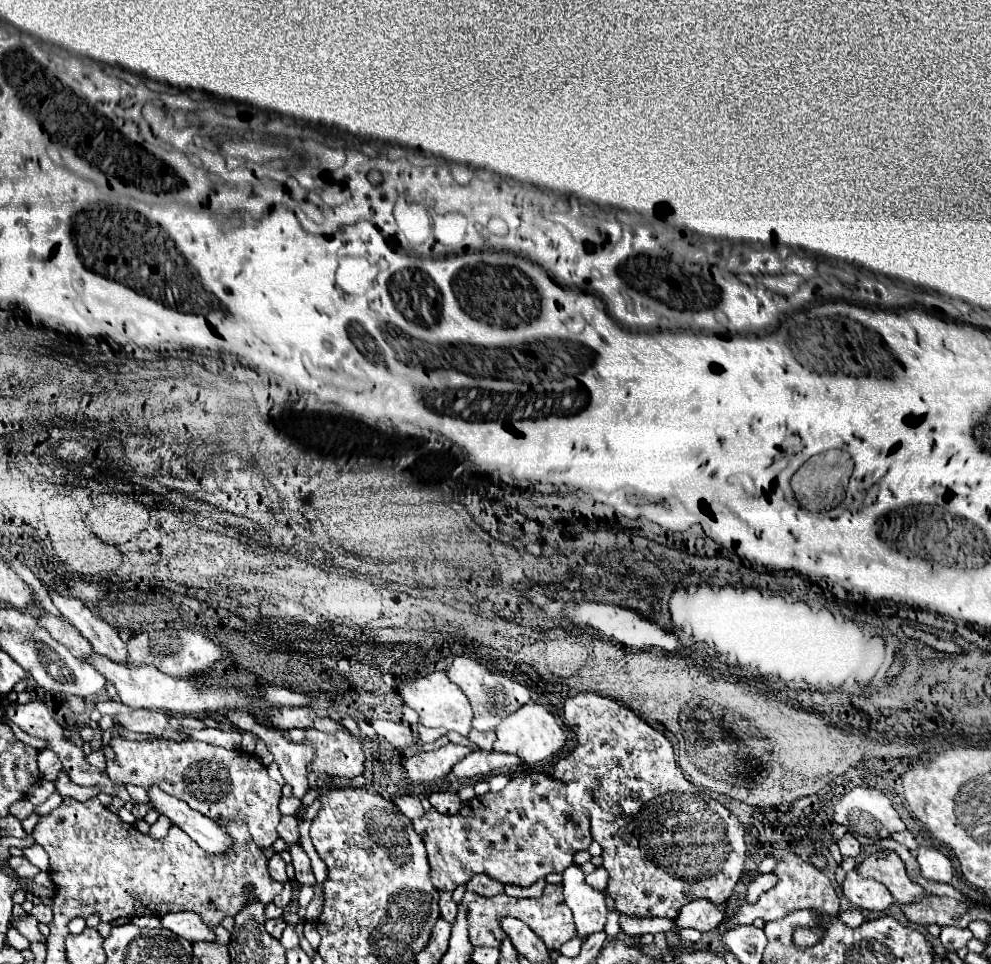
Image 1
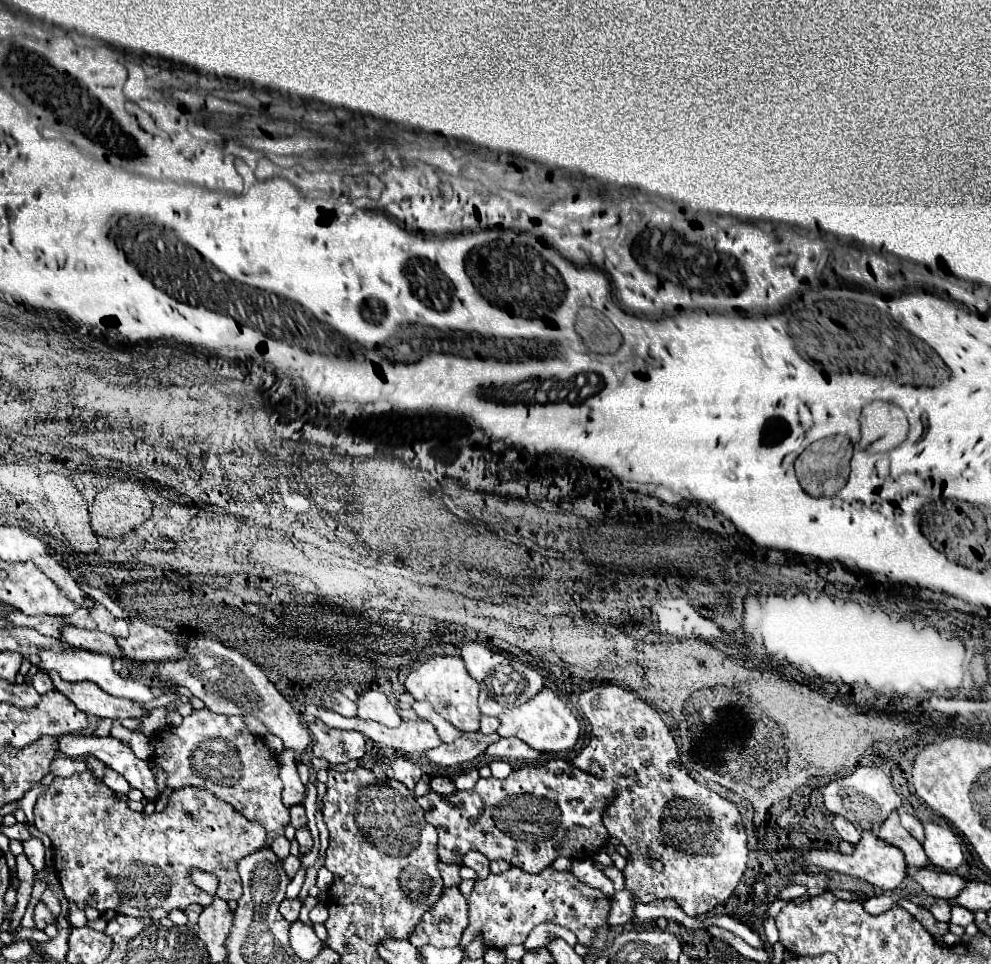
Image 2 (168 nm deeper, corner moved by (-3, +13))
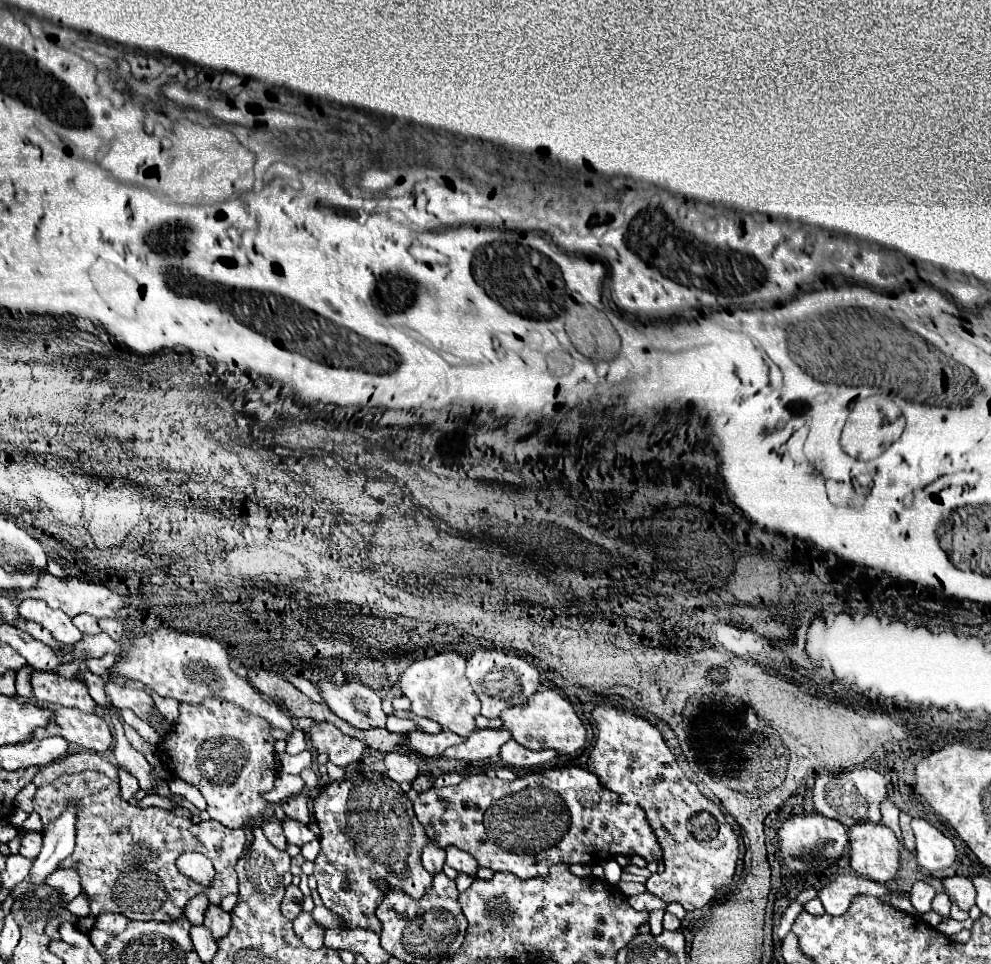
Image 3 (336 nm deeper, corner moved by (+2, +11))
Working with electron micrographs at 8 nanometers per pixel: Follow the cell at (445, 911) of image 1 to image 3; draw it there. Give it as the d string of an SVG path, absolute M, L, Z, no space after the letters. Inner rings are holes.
M429 840L421 852L421 860L425 870L429 870L429 874L433 872L441 872L443 864L445 864L445 850L441 850L439 846L435 846L433 840Z

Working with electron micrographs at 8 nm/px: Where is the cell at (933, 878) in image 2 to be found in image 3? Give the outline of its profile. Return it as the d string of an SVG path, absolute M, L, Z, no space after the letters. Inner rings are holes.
M965 876L945 878L943 886L945 886L945 892L949 894L951 902L955 902L961 910L971 910L971 906L975 904L975 886L969 878L965 878Z

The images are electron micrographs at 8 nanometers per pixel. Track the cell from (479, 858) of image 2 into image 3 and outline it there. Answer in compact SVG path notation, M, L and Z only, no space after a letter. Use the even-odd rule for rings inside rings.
M447 846L445 852L447 852L447 860L445 860L445 862L447 862L451 868L455 868L457 872L465 872L465 874L469 874L469 876L475 876L475 872L477 872L477 860L473 860L473 856L461 852L461 850L455 848L455 846Z

